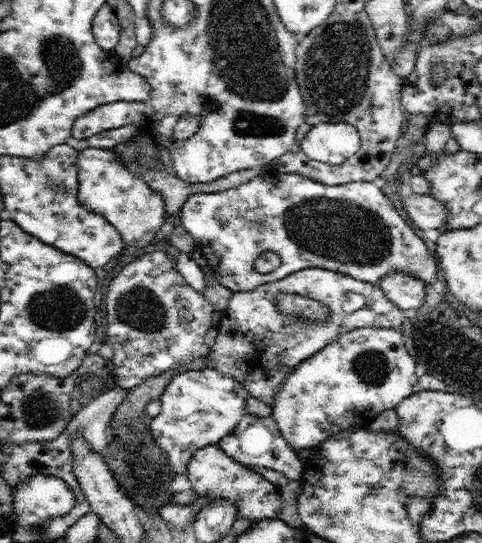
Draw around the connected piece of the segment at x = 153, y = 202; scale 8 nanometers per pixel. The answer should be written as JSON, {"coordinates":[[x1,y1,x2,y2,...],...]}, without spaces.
{"coordinates":[[86,148,77,154,78,188,77,199,90,212,101,214,122,237,126,248,133,246,142,252,150,248,156,232,164,224,165,206,162,195,140,179,133,170,122,165,122,161,110,149]]}

